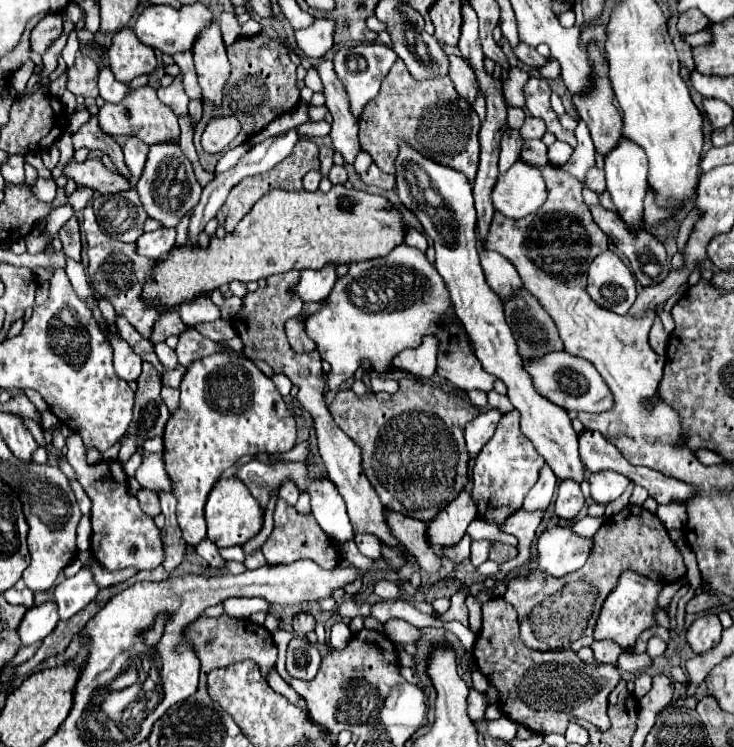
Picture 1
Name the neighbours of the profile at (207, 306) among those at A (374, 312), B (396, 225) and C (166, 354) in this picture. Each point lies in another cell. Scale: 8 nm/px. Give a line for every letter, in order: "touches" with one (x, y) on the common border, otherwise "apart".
A: apart
B: touches (197, 297)
C: apart

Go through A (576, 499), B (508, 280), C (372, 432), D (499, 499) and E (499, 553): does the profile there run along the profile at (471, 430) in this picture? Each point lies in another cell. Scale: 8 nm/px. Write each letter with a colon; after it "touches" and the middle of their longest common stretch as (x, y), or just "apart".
A: apart
B: apart
C: touches (463, 436)
D: touches (488, 439)
E: apart

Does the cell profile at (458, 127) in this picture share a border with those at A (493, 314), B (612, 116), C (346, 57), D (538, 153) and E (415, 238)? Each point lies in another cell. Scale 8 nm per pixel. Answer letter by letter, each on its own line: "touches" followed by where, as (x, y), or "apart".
A: touches (430, 160)
B: apart
C: touches (379, 88)
D: apart
E: apart

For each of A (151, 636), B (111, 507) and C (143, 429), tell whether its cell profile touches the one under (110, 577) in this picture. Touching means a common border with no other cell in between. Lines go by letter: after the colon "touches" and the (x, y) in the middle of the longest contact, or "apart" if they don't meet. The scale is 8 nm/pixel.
A: apart
B: touches (113, 570)
C: apart

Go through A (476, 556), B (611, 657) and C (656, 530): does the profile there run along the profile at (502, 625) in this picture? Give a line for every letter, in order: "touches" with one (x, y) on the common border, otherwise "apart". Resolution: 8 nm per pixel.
A: apart
B: touches (608, 664)
C: touches (521, 638)

